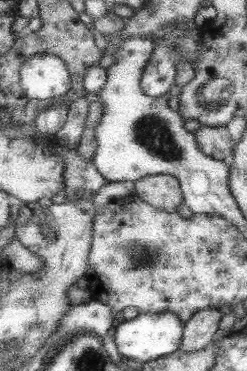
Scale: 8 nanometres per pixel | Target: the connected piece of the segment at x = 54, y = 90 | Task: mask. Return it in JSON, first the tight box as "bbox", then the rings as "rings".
{"bbox":[21,53,72,101],"rings":[[[40,53],[36,58],[30,57],[21,70],[22,87],[30,98],[48,101],[49,99],[64,96],[72,88],[72,75],[68,65],[58,56]]]}

